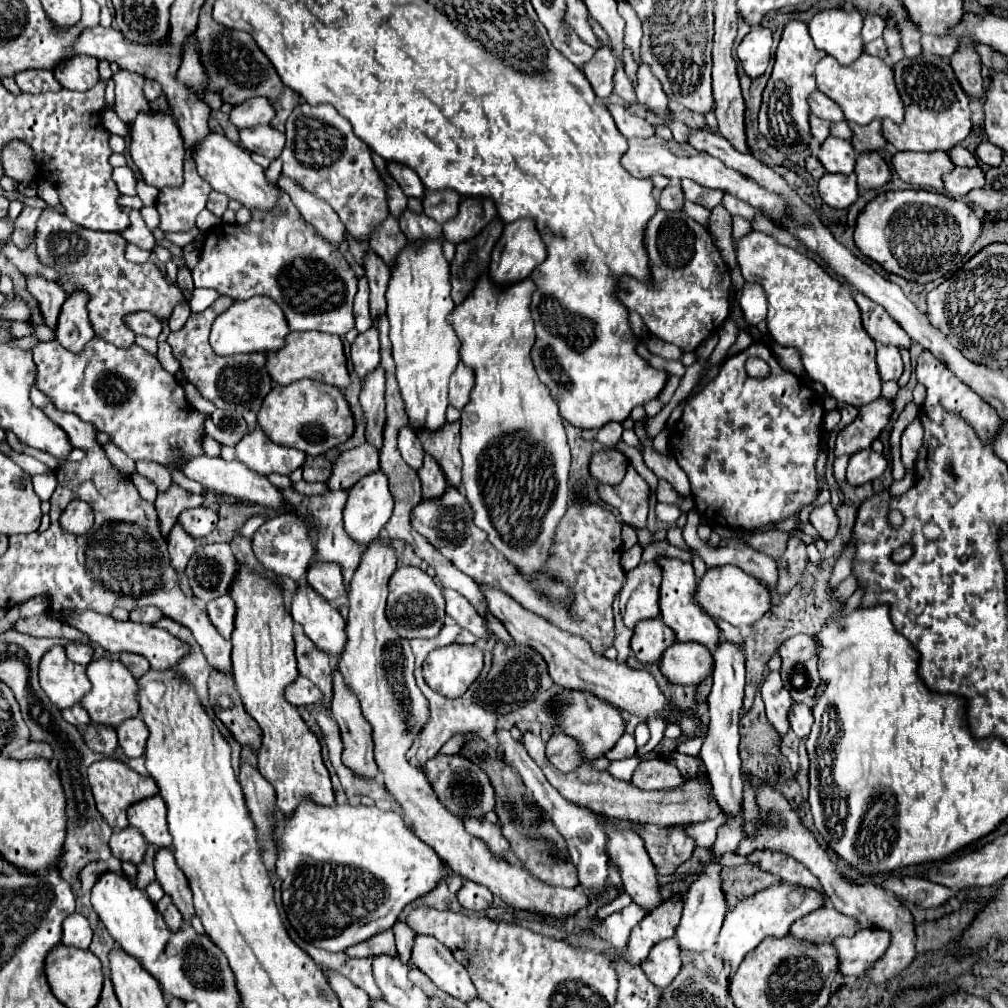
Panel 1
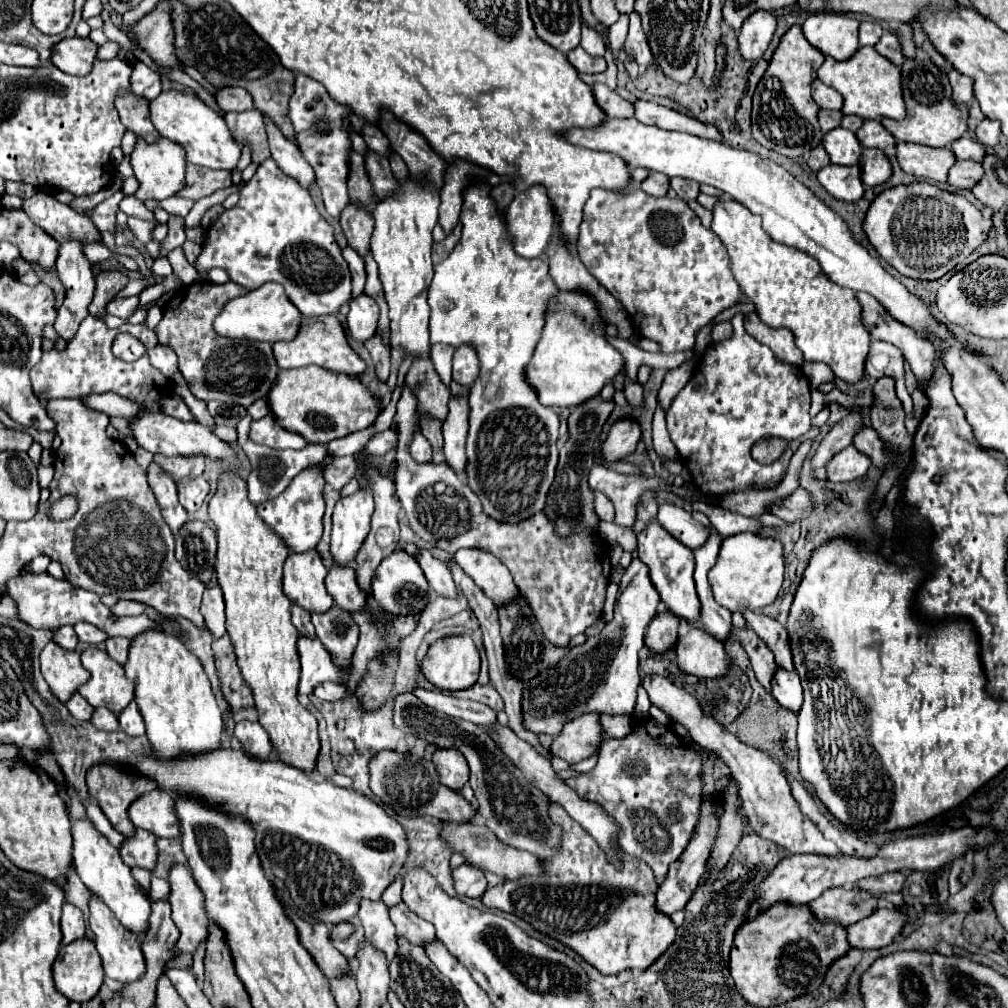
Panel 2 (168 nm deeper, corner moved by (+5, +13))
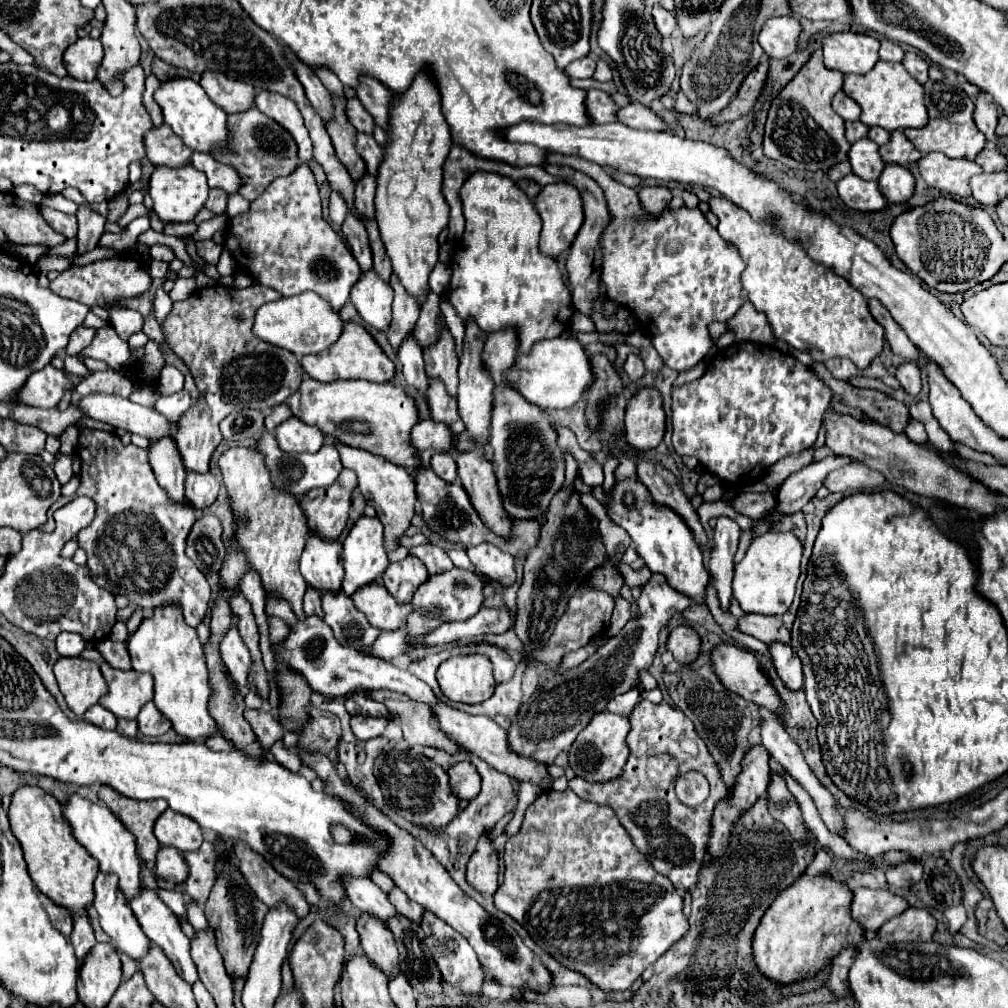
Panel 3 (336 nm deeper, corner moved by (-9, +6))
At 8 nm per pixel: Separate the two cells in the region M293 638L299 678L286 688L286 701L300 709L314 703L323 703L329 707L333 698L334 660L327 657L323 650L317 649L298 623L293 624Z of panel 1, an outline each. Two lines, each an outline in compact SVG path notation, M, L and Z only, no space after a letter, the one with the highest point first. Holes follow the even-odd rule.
M298 623L293 624L293 638L295 640L295 658L299 676L309 678L323 695L323 705L329 707L332 698L332 674L334 660L327 657L323 650L317 649L314 642L304 634L304 629Z
M299 676L296 682L286 688L285 699L300 709L314 703L323 703L321 690L309 678L303 676Z

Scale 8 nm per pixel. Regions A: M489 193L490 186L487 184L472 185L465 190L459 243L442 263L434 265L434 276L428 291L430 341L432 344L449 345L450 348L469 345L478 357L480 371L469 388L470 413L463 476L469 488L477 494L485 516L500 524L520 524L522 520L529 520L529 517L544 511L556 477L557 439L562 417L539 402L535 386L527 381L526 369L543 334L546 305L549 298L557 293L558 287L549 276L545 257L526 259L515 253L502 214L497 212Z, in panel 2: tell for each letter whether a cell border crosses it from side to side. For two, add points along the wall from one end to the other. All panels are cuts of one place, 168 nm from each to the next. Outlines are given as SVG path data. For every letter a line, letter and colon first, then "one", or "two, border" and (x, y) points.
A: one

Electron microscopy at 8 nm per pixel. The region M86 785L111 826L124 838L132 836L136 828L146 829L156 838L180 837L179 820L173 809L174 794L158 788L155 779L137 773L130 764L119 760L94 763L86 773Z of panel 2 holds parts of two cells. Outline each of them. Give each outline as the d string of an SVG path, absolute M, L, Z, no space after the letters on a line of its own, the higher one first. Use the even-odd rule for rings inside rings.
M101 760L91 765L86 773L86 785L91 798L99 804L103 814L111 822L111 826L119 831L124 838L132 836L136 829L128 817L129 806L137 797L158 788L155 779L137 773L130 764L119 762L119 760Z
M155 788L133 801L128 817L134 827L146 829L156 838L177 838L180 826L173 807L174 794Z

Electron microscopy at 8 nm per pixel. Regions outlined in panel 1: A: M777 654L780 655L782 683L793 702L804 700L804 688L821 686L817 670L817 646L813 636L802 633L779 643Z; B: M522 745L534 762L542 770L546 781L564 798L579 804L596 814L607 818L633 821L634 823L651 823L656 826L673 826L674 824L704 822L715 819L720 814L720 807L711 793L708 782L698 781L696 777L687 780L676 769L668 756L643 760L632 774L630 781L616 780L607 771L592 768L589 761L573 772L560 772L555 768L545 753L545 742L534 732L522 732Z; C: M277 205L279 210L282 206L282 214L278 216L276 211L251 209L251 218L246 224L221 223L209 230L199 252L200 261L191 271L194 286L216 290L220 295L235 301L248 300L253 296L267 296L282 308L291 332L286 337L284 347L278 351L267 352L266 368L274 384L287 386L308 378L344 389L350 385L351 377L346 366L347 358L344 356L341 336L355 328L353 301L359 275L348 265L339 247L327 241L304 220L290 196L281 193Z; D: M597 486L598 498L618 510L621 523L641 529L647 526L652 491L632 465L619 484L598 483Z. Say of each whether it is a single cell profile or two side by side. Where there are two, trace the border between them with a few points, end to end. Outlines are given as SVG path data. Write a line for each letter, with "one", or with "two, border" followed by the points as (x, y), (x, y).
A: one
B: two, border (688, 780), (679, 787), (669, 790), (644, 790), (629, 783)
C: two, border (291, 331), (318, 330), (334, 333), (340, 337)
D: one

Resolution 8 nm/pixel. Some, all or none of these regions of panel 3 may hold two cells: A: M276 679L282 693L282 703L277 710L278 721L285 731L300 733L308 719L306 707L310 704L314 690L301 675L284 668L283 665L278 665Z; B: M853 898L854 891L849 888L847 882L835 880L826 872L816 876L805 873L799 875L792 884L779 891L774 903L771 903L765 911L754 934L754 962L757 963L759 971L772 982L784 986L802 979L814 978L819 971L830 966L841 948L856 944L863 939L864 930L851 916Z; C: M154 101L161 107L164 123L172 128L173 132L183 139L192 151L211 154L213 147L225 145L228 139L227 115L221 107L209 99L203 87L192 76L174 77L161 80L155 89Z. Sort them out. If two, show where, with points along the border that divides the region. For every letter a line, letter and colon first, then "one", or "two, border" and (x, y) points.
A: one
B: one
C: one

